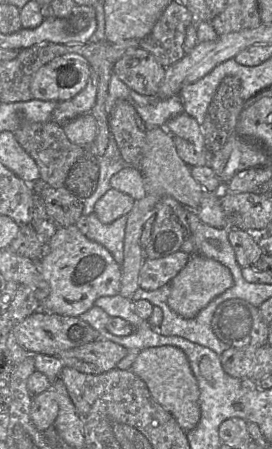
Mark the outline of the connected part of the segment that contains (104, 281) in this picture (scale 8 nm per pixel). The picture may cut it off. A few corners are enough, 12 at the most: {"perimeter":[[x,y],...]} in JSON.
{"perimeter":[[76,225],[45,244],[41,309],[79,316],[121,287],[121,266]]}

